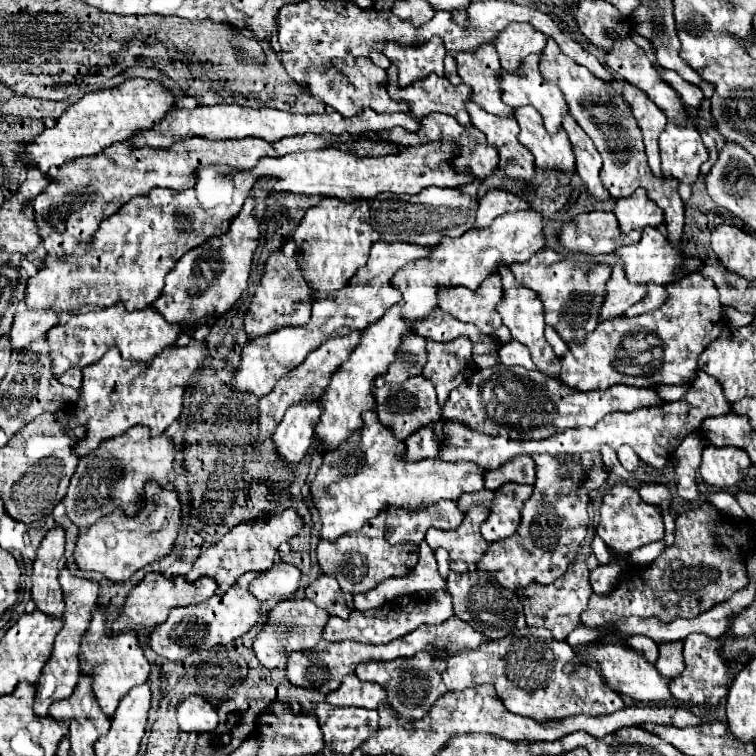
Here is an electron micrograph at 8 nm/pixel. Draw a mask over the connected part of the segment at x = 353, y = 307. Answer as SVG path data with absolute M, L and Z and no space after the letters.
M376 241L372 245L368 263L356 271L354 279L350 279L346 287L338 289L334 295L316 297L312 301L312 315L308 323L298 327L282 327L278 331L272 331L270 335L254 337L248 341L248 345L242 351L240 367L230 379L230 389L238 393L252 393L258 399L262 399L274 389L276 381L284 377L288 371L292 371L294 367L298 367L302 359L306 359L306 355L314 351L314 347L320 347L330 337L342 337L354 329L366 329L370 323L376 323L378 319L382 319L382 315L402 297L400 291L394 289L390 283L394 273L410 261L430 255L430 251L432 247L414 245L414 243Z

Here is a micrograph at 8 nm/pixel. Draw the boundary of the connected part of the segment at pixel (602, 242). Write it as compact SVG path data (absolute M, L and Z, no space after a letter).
M590 211L578 215L572 221L564 221L558 243L570 251L600 255L614 253L622 245L638 243L640 237L640 231L624 235L612 211Z

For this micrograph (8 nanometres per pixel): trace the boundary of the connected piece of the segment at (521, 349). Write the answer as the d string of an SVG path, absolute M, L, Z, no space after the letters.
M514 339L508 345L502 345L500 351L498 351L498 355L500 355L500 363L506 365L506 367L520 365L520 367L524 367L528 371L534 371L536 369L534 363L532 363L532 359L530 359L528 349L522 343L514 341Z

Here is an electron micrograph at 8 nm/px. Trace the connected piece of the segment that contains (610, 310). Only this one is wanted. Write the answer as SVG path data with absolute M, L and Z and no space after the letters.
M622 263L614 265L612 277L610 277L606 287L608 287L608 295L606 295L606 301L602 305L600 321L614 319L614 317L622 315L628 307L642 301L646 297L646 291L648 291L646 285L634 285L626 279L626 275L622 275Z

